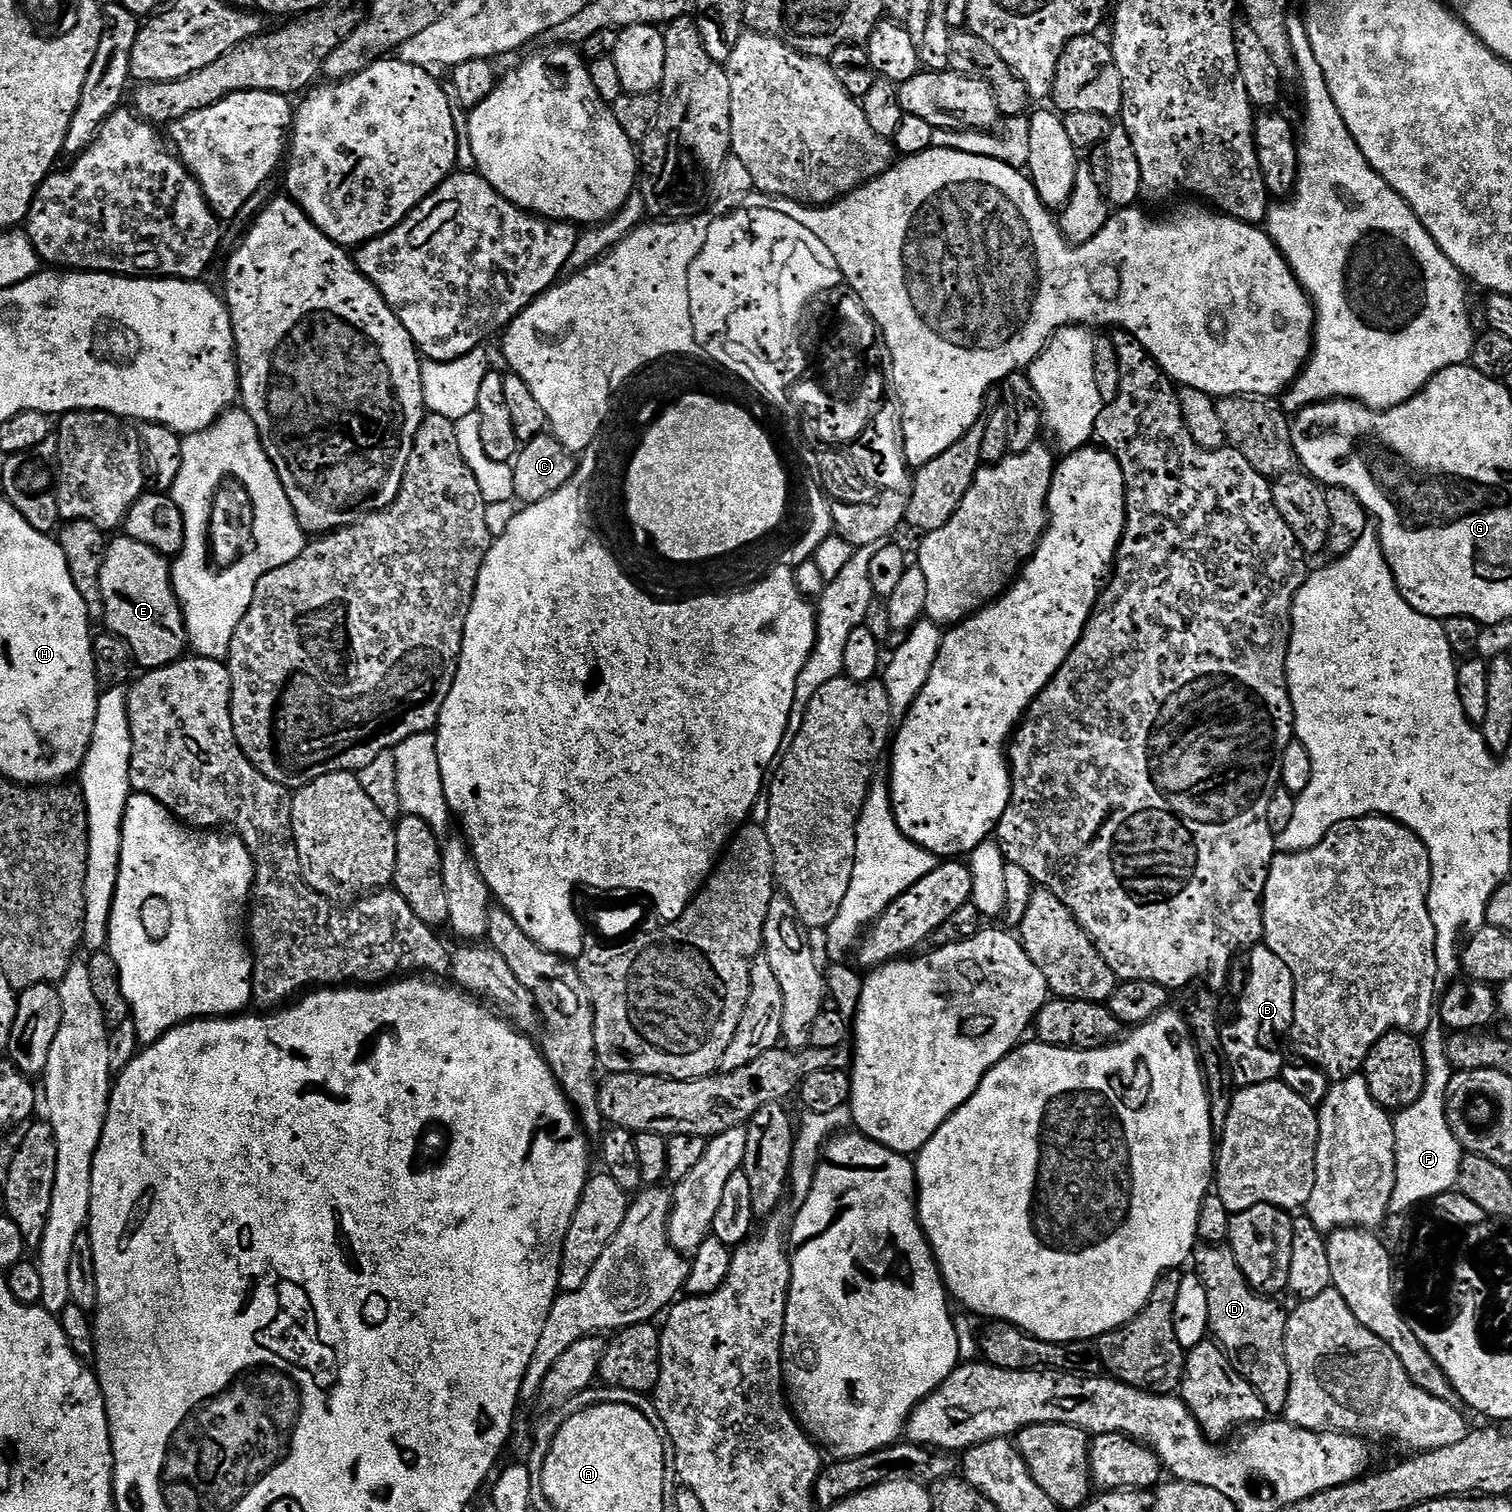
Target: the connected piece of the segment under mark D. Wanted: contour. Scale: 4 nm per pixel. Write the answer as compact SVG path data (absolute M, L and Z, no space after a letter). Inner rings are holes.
M1197 1245L1192 1260L1194 1264L1196 1262L1196 1273L1207 1290L1211 1335L1223 1345L1235 1369L1254 1386L1269 1415L1283 1415L1292 1377L1285 1338L1289 1311L1283 1309L1277 1299L1253 1291L1228 1245Z

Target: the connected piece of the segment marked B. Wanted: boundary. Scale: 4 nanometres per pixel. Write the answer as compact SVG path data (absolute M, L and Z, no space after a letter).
M1256 946L1247 953L1248 981L1240 996L1240 1005L1232 1021L1221 1027L1221 1042L1227 1063L1232 1063L1232 1072L1241 1076L1244 1084L1261 1084L1281 1079L1286 1059L1280 1036L1288 1036L1296 1013L1296 983L1290 966L1266 946Z

